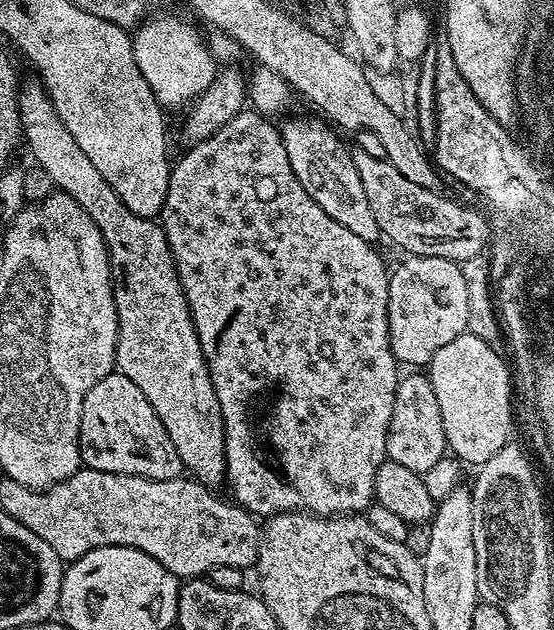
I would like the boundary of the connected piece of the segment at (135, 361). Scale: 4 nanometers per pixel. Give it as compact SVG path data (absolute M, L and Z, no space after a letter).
M23 78L19 82L18 108L22 139L34 158L31 160L52 177L57 190L72 197L72 201L96 221L104 237L118 318L114 358L117 370L148 397L148 405L156 409L160 425L168 429L168 437L172 437L172 445L176 445L176 453L180 453L183 468L199 483L218 489L226 483L220 401L216 401L216 389L198 344L196 325L161 222L132 213L132 209L116 197L116 189L104 181L96 165L88 161L84 149L76 145L76 137L68 133L68 125L60 121L41 79Z

